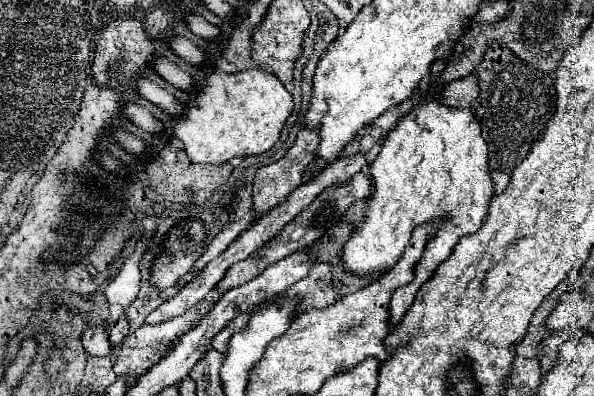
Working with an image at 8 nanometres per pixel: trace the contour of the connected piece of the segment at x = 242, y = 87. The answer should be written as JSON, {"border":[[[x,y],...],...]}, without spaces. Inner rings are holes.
{"border":[[[263,69],[239,73],[209,73],[207,83],[197,89],[183,117],[175,119],[175,135],[183,141],[193,163],[221,165],[231,157],[247,157],[269,151],[291,113],[293,99],[283,83]]]}

